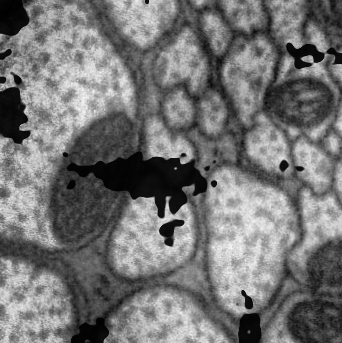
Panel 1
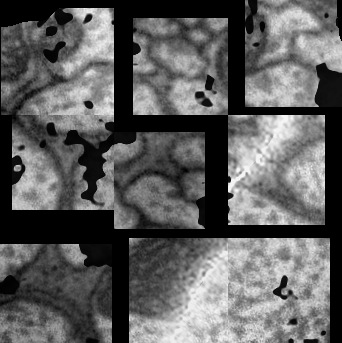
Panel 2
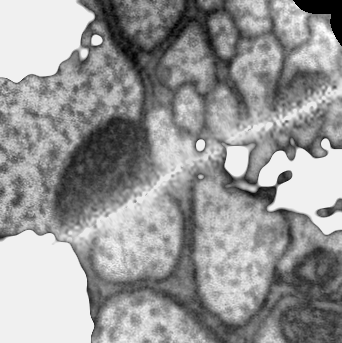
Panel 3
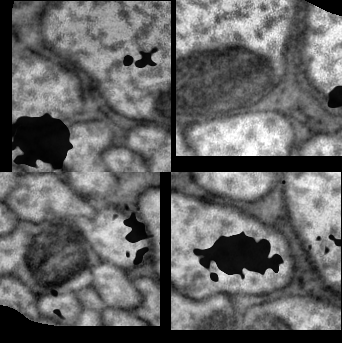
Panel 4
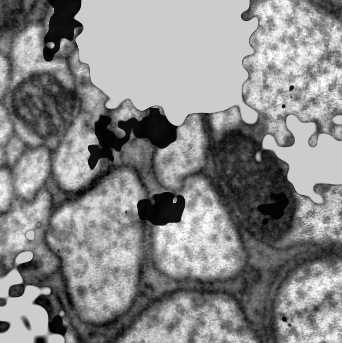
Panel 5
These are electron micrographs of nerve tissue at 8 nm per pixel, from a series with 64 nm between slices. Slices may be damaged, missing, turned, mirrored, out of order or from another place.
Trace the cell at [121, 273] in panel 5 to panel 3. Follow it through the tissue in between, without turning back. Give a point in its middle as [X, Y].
[238, 236]

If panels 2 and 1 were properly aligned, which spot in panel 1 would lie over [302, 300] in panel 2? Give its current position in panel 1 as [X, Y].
[33, 45]

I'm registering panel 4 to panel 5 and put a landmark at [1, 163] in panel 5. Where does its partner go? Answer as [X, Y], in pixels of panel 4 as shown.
[100, 314]

